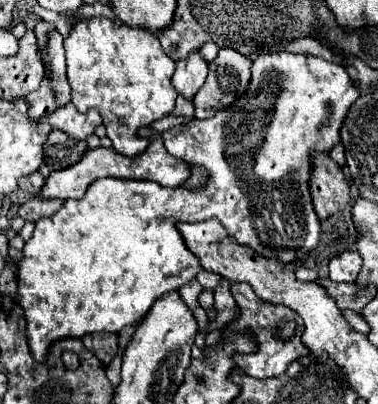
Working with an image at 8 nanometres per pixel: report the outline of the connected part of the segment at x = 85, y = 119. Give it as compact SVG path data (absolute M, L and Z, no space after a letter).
M73 104L57 108L47 118L47 122L53 128L71 134L71 138L75 138L75 140L85 140L87 136L91 136L95 132L98 126L103 124L102 117L97 110L91 109L86 114L81 114L81 112L77 112L77 108Z

